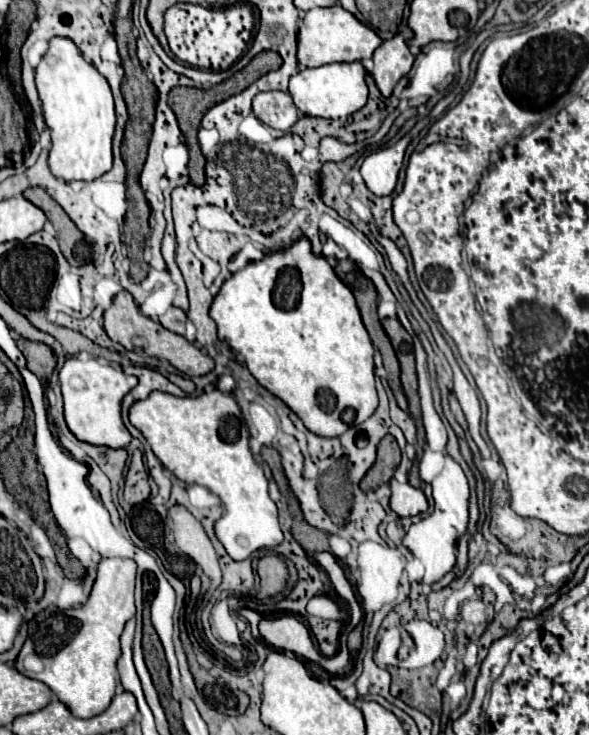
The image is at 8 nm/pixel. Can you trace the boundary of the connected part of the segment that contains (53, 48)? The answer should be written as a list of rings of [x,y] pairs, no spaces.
[[[53,38],[37,66],[35,82],[45,124],[51,132],[51,172],[61,180],[95,180],[109,172],[113,164],[115,104],[107,80],[81,58],[81,52],[69,38]]]

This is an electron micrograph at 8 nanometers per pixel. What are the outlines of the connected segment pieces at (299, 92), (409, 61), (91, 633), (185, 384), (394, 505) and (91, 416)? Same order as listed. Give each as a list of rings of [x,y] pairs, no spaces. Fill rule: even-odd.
[[[337,62],[317,68],[305,68],[291,78],[289,94],[293,96],[295,106],[307,116],[347,118],[359,108],[363,108],[367,102],[365,68],[361,62]]]
[[[403,36],[385,40],[373,54],[373,78],[383,96],[391,96],[395,84],[405,76],[413,66],[413,54],[409,52]]]
[[[105,558],[99,562],[97,580],[85,606],[57,612],[51,620],[33,618],[29,622],[29,636],[17,656],[15,668],[21,674],[47,684],[55,692],[55,696],[69,708],[69,712],[77,718],[93,718],[105,712],[109,708],[109,702],[115,696],[115,688],[117,688],[115,664],[117,664],[117,658],[121,656],[119,636],[123,632],[125,622],[135,616],[135,604],[133,604],[135,570],[137,570],[137,564],[129,558]]]
[[[169,374],[169,380],[173,382],[173,384],[177,384],[183,392],[187,392],[187,394],[193,394],[195,392],[195,384],[189,380],[189,378],[185,378],[185,376],[177,376],[177,374]]]
[[[395,478],[389,482],[391,484],[391,510],[395,514],[403,516],[417,516],[429,508],[427,498],[423,490],[413,488],[411,484],[401,484]]]
[[[69,358],[59,372],[59,384],[63,394],[63,404],[65,404],[67,428],[81,442],[111,448],[111,450],[129,446],[131,434],[127,432],[121,420],[121,400],[127,394],[125,390],[131,390],[137,384],[135,376],[117,372],[113,366],[101,364],[95,358],[89,358],[89,360]]]

